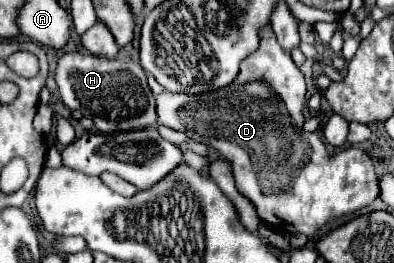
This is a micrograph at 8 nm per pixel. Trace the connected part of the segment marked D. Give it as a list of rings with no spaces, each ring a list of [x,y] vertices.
[[[270,23],[262,27],[258,35],[262,35],[258,49],[242,61],[240,73],[230,85],[202,95],[178,95],[170,91],[160,93],[156,97],[158,121],[220,151],[220,155],[232,163],[238,191],[254,203],[260,219],[274,231],[318,237],[328,223],[370,205],[378,195],[378,177],[372,159],[362,149],[350,147],[330,155],[316,133],[302,131],[302,107],[306,101],[304,75],[294,65],[290,53],[278,45]]]

